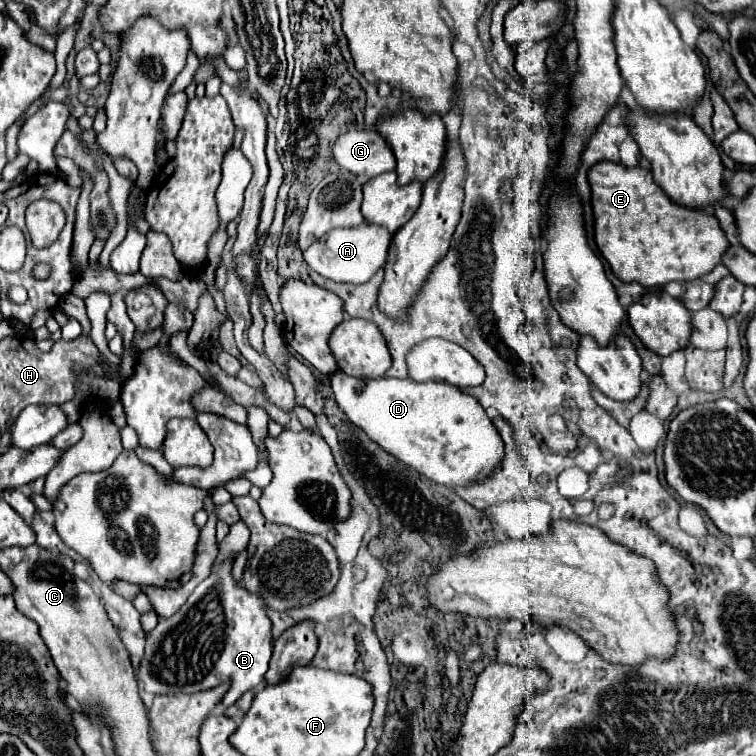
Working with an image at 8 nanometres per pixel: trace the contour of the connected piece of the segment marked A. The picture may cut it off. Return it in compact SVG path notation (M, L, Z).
M359 224L353 228L335 228L329 230L323 238L315 240L305 252L303 258L309 268L329 280L335 282L351 282L351 284L365 284L369 278L385 264L387 250L391 244L391 234L387 228L379 224Z

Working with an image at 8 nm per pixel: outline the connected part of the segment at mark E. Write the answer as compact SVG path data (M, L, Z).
M599 162L599 166L591 166L587 172L587 180L591 186L591 206L593 206L593 238L603 254L603 258L611 264L613 274L621 282L639 282L645 288L663 286L667 282L689 282L699 278L701 274L711 272L719 262L723 252L729 248L729 242L719 228L719 220L705 210L689 210L679 204L673 204L665 198L663 190L655 184L651 170L641 166L629 168L617 162Z

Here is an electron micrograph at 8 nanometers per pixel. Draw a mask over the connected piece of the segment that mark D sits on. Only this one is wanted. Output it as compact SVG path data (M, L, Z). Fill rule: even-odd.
M343 372L329 376L339 408L373 442L425 478L449 488L489 476L503 460L503 440L481 404L445 382L413 382L409 378L359 380Z

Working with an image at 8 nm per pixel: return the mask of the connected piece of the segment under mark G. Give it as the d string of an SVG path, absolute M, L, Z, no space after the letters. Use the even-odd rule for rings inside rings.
M375 130L343 132L333 146L333 156L343 170L357 176L375 178L395 170L393 152Z

